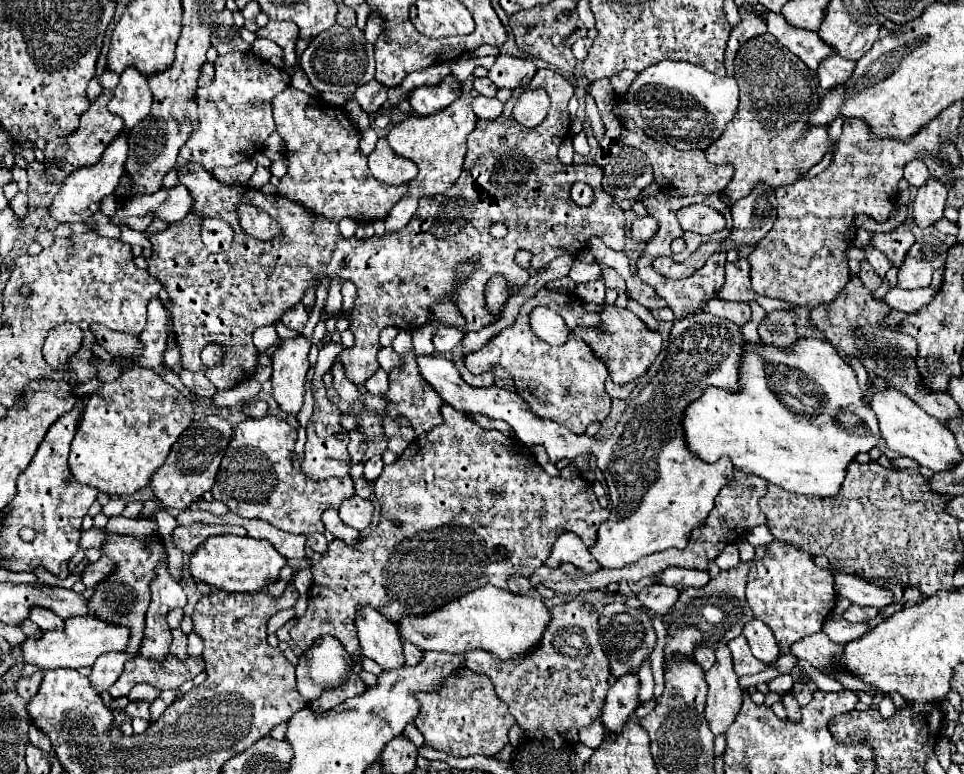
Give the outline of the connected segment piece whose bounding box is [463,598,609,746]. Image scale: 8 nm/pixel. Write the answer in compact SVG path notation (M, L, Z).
M573 598L551 608L551 614L553 620L537 652L531 652L523 660L499 662L495 656L489 656L489 652L469 650L463 654L463 662L469 670L493 680L497 696L509 706L523 730L533 732L543 726L545 736L561 746L569 728L585 728L601 716L601 704L609 690L609 660L599 646L599 614L593 604Z

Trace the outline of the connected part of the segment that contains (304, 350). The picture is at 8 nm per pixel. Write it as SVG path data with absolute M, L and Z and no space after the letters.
M299 336L295 340L283 340L281 348L277 348L273 352L273 376L271 376L273 390L271 390L271 396L275 398L277 406L283 412L287 412L287 414L299 414L299 410L303 406L305 376L307 376L307 370L309 370L309 362L307 362L309 350L311 350L309 340L303 338L303 336Z

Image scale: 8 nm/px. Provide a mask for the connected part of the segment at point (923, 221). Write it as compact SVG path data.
M929 178L929 184L925 188L917 190L917 196L913 200L913 220L919 228L933 226L937 220L943 218L947 200L947 188L943 182Z

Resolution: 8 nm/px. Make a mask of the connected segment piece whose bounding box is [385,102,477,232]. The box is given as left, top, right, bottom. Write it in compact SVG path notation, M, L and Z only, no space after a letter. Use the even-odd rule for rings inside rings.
M453 102L449 108L431 116L407 116L403 122L399 122L397 126L389 130L387 140L391 148L399 156L413 160L419 168L419 174L409 182L409 192L413 192L413 196L409 196L409 200L399 200L393 206L389 220L385 220L387 232L399 232L405 228L405 224L413 218L417 210L419 198L443 194L447 188L455 184L455 180L459 178L463 170L463 160L467 152L467 136L475 130L475 124L477 124L477 116L471 110L471 106Z

